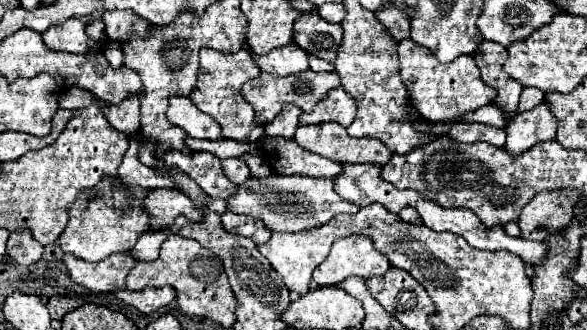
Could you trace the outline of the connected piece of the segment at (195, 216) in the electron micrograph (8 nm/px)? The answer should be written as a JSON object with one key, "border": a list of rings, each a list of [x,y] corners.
{"border":[[[150,189],[144,197],[144,211],[150,215],[150,231],[164,231],[178,215],[198,221],[202,213],[178,189]]]}

